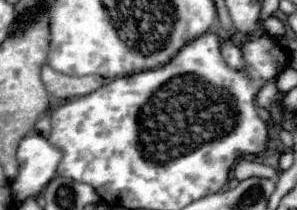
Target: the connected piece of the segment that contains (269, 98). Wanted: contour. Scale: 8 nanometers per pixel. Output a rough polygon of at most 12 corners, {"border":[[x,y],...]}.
{"border":[[276,80],[264,84],[258,92],[262,108],[276,106],[278,102]]}

